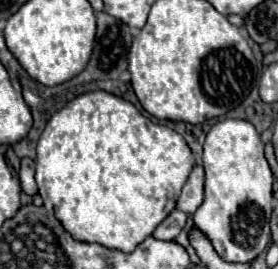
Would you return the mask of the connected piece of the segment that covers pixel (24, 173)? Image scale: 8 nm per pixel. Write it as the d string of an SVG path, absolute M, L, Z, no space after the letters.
M29 157L21 159L19 169L20 186L29 197L33 197L37 193L37 185L35 185L35 163Z

